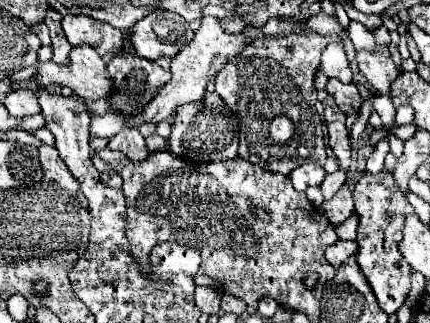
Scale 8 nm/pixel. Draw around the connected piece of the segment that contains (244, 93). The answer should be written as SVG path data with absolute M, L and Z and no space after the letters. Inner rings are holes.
M306 32L306 34L298 34L298 36L284 36L284 38L270 38L270 40L256 40L252 42L250 46L246 46L246 50L242 50L242 54L238 54L238 58L232 58L218 74L216 78L216 92L218 96L230 106L230 110L234 112L234 116L238 118L238 124L240 124L240 148L238 148L238 156L246 158L250 164L254 166L262 166L266 170L272 170L272 172L280 172L280 174L290 174L294 168L306 164L306 158L310 158L310 162L314 164L320 164L324 166L326 164L326 144L324 144L324 132L322 132L322 122L320 122L320 116L316 114L316 88L314 88L314 74L318 72L318 64L320 64L320 54L322 50L326 48L328 42L332 40L340 40L340 38L330 38L330 36L320 36L320 34L314 34L314 32Z

